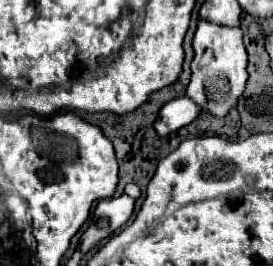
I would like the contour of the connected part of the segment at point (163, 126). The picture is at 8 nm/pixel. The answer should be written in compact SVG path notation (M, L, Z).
M188 95L176 97L160 109L154 129L158 131L160 137L166 137L166 135L178 131L180 127L192 123L198 117L198 113L200 113L200 107Z

